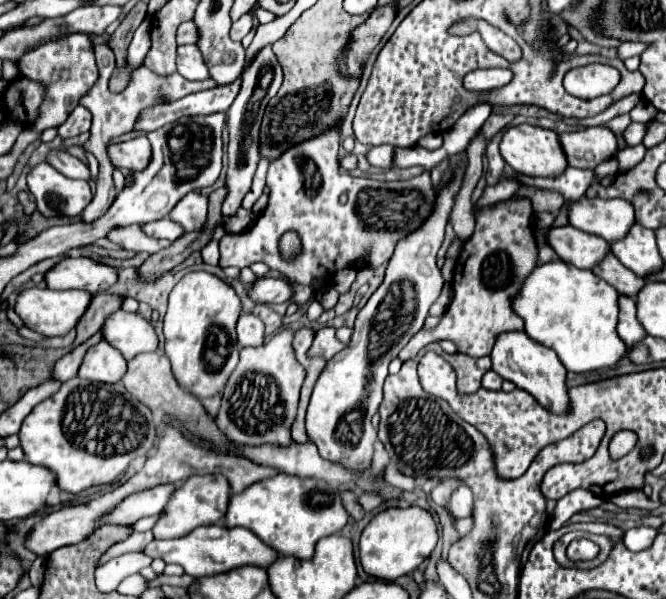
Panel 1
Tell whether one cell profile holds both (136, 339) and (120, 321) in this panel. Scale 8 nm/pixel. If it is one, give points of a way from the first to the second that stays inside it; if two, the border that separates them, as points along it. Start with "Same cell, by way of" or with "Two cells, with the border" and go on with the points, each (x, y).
Same cell, by way of (132, 327)

